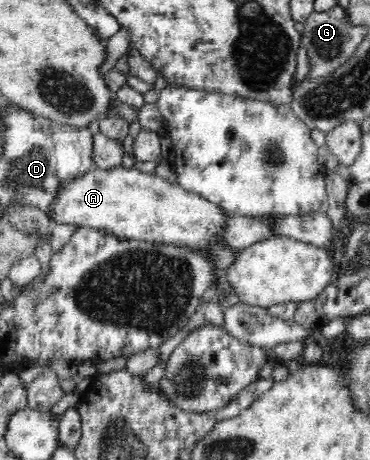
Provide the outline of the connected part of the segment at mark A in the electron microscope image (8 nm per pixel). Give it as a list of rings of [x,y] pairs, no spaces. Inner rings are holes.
[[[135,167],[103,170],[92,168],[88,173],[62,184],[47,211],[53,225],[67,223],[77,227],[105,230],[118,238],[147,242],[174,243],[193,249],[208,249],[216,265],[218,292],[229,291],[225,269],[233,263],[235,253],[221,246],[217,239],[224,227],[224,212],[210,201],[171,184],[154,174],[141,173]]]

